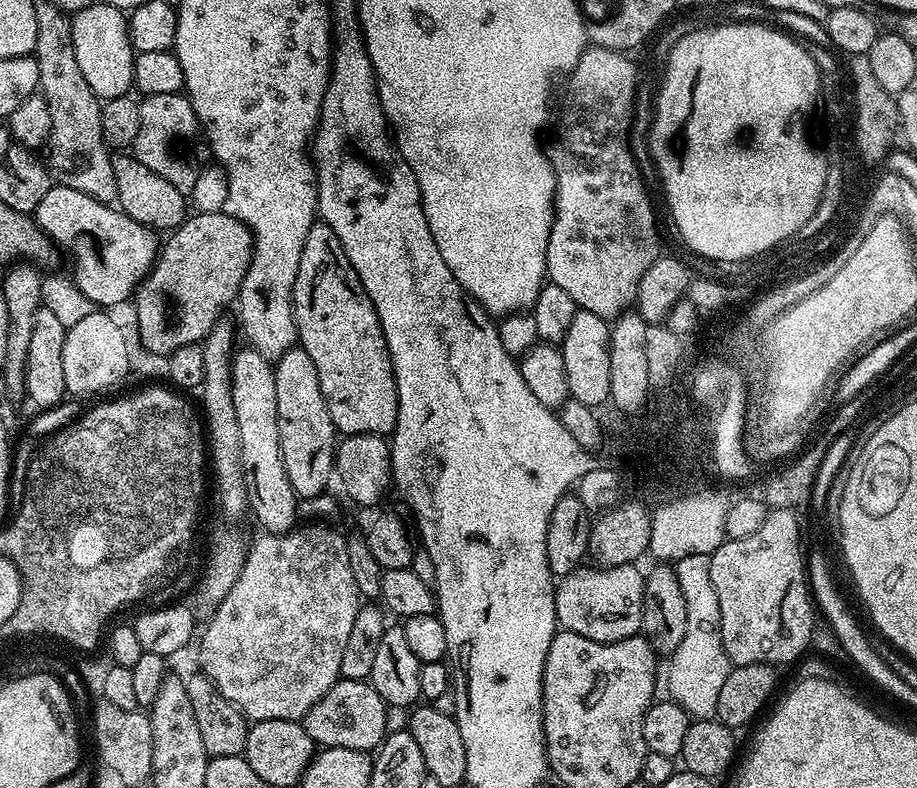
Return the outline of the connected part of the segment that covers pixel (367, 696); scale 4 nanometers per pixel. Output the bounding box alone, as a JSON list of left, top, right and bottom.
[302,680,389,753]

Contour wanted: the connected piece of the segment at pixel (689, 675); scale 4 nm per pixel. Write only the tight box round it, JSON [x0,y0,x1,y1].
[668,554,730,720]

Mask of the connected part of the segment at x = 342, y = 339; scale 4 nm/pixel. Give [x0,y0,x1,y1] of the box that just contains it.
[292,222,398,437]

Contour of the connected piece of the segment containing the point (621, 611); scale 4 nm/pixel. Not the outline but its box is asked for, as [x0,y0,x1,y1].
[555,564,645,644]

